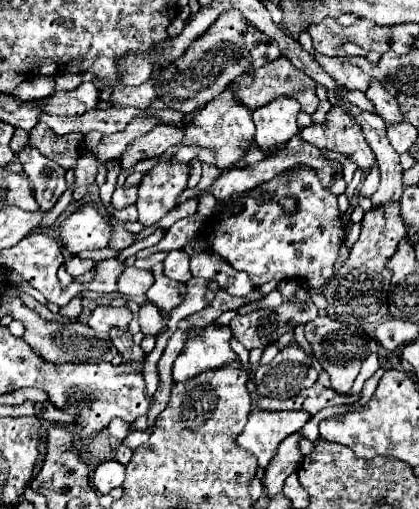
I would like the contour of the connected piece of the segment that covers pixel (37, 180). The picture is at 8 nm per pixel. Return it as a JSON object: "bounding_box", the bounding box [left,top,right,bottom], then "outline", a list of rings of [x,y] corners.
{"bounding_box":[19,146,67,212],"outline":[[[25,146],[19,152],[19,160],[23,164],[25,176],[33,184],[37,204],[41,206],[41,210],[49,212],[67,190],[65,170],[57,162],[43,158],[43,154],[31,146]]]}

